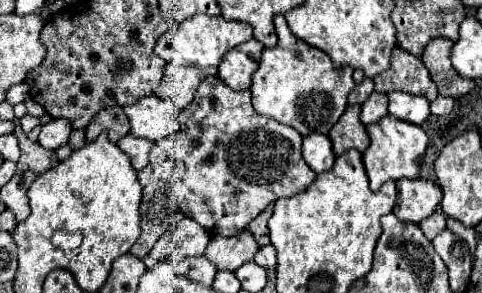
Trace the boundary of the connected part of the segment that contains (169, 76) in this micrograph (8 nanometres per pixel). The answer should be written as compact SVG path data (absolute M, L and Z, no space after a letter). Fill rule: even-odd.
M168 63L160 87L156 89L156 95L162 99L170 99L178 109L184 109L188 103L192 103L200 81L210 75L216 75L214 67L198 69L198 67L182 67Z

